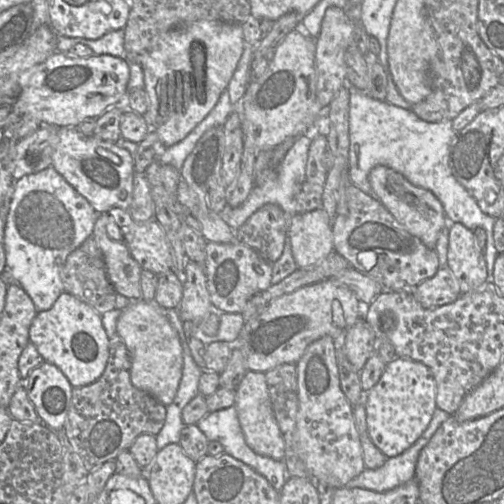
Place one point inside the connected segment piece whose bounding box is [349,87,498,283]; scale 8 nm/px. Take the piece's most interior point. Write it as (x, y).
(380, 133)

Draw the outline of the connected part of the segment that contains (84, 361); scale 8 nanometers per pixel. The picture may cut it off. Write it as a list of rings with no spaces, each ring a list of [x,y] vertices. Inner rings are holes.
[[[63,292],[50,309],[36,314],[30,326],[29,341],[35,345],[45,362],[54,364],[62,371],[74,388],[97,381],[103,374],[109,357],[109,337],[102,325],[101,315],[67,292]]]

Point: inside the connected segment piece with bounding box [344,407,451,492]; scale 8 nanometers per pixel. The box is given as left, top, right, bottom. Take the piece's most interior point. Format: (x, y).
(397, 470)

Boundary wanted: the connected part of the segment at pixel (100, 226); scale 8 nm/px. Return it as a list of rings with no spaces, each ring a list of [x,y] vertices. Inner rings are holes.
[[[99,214],[92,236],[102,252],[108,278],[116,293],[131,301],[141,299],[142,268],[131,256],[125,242],[117,242],[108,236],[106,214]]]

